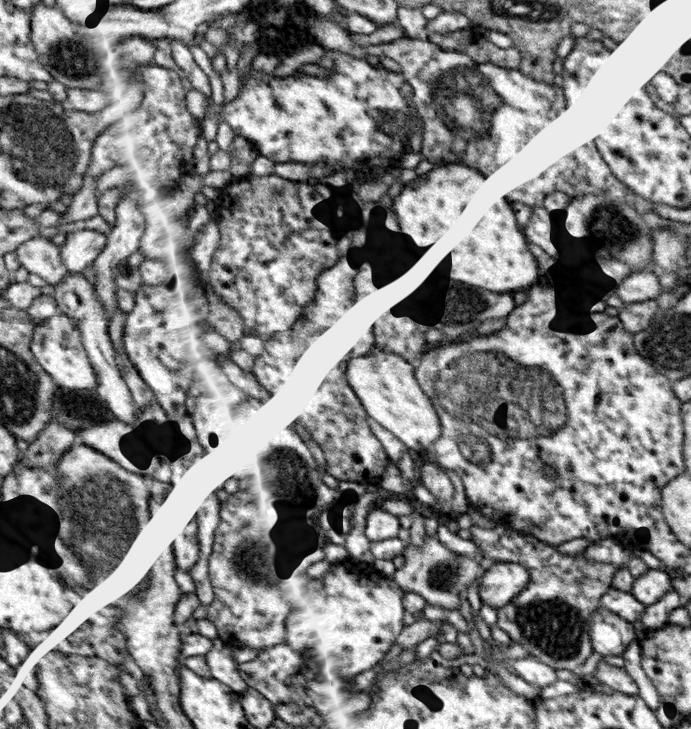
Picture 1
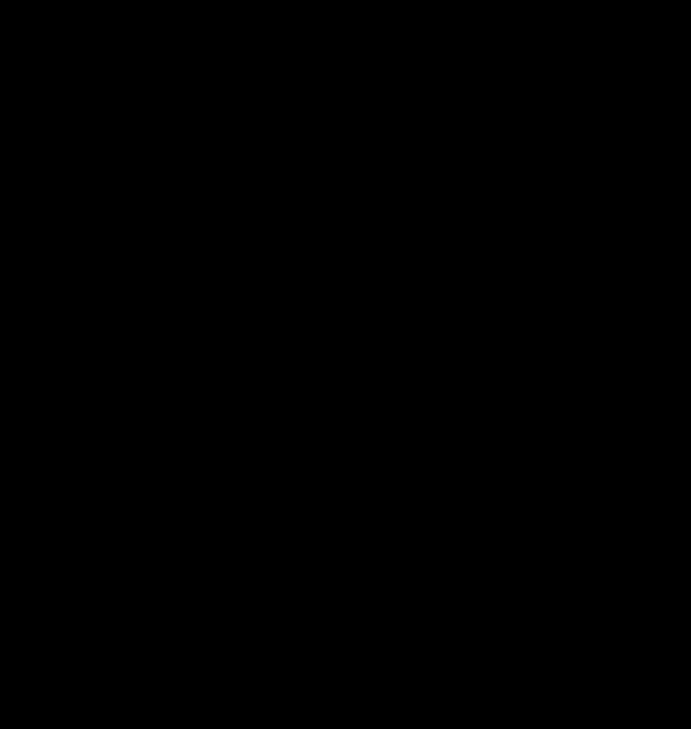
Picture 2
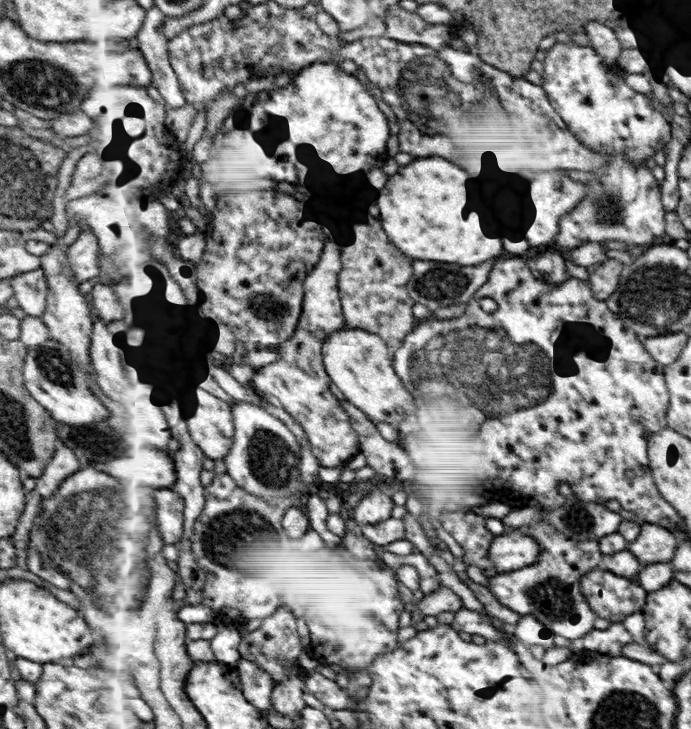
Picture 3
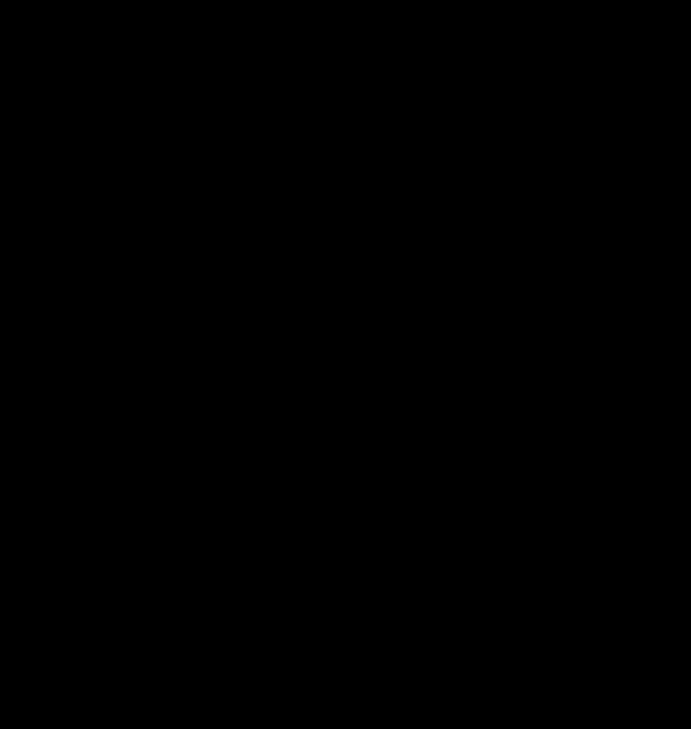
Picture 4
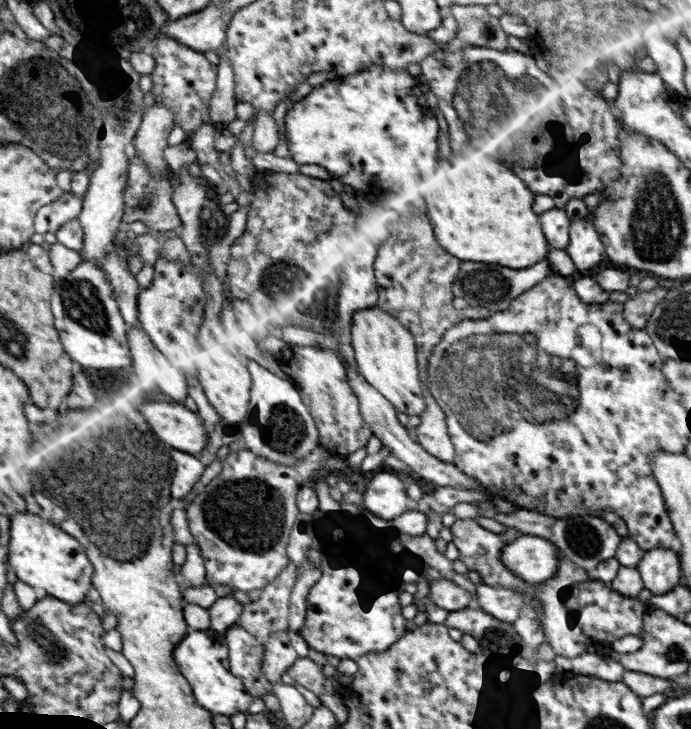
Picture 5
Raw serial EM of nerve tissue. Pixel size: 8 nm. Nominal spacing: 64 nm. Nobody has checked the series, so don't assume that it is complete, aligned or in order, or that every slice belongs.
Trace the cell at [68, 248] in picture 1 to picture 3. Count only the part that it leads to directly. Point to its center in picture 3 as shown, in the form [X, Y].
[84, 255]

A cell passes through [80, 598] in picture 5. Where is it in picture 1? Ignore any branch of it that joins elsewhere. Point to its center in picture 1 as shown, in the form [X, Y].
[25, 594]

